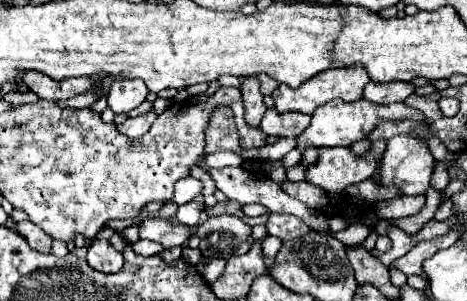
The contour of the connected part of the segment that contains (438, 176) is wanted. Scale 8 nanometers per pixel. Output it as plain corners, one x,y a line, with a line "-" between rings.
437,162
435,164
435,170
433,170
433,176
431,176
431,186
439,192
443,192
449,184
449,174
447,174
447,166
443,162

